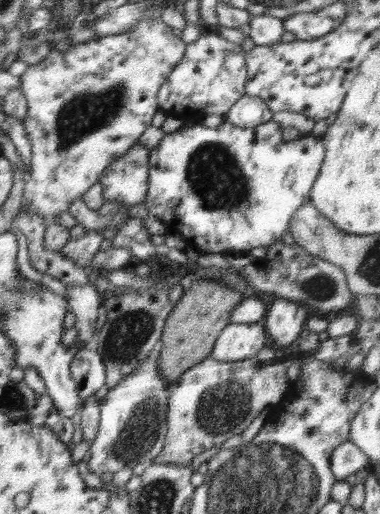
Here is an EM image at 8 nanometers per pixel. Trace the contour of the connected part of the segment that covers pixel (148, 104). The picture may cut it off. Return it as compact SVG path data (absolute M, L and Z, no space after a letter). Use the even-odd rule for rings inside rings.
M147 17L139 19L127 33L99 36L64 52L53 49L43 61L28 66L20 76L19 87L28 108L22 124L32 144L31 169L23 189L23 203L28 205L28 213L40 215L49 225L57 223L58 215L66 213L72 201L81 199L94 183L99 182L106 168L139 141L159 111L158 90L182 59L186 47L161 18Z

